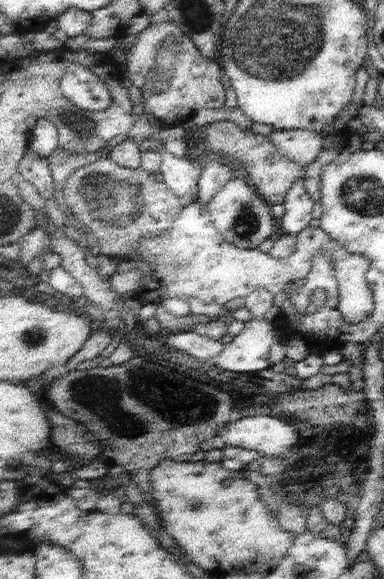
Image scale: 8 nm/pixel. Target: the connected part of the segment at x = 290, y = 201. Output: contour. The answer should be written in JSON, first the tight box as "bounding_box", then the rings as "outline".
{"bounding_box":[278,178,316,235],"outline":[[[300,178],[287,193],[284,202],[284,215],[278,224],[288,234],[299,235],[313,222],[313,208],[316,200],[307,192],[306,179]]]}

